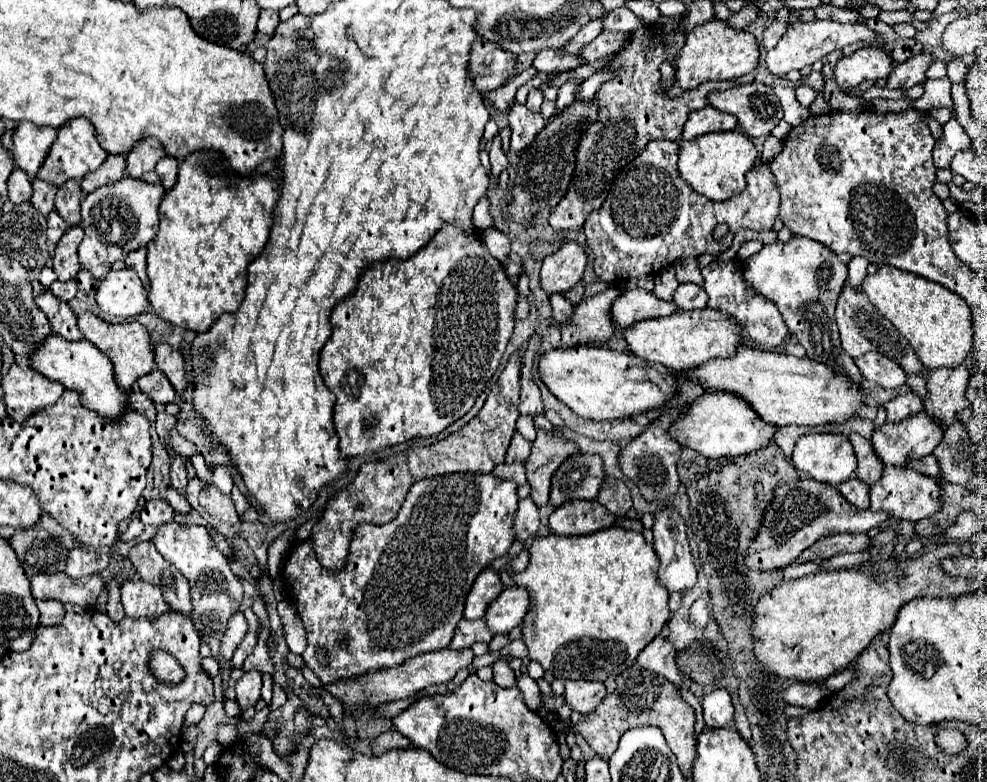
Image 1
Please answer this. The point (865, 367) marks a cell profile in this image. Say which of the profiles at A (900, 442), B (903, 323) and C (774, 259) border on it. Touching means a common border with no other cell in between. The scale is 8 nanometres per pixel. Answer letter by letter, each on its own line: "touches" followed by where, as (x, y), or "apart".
A: apart
B: apart
C: touches (859, 371)

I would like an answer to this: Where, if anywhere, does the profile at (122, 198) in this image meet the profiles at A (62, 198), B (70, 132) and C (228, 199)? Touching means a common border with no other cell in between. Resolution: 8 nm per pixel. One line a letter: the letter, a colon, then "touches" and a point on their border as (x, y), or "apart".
A: touches (80, 209)
B: apart
C: touches (158, 220)

